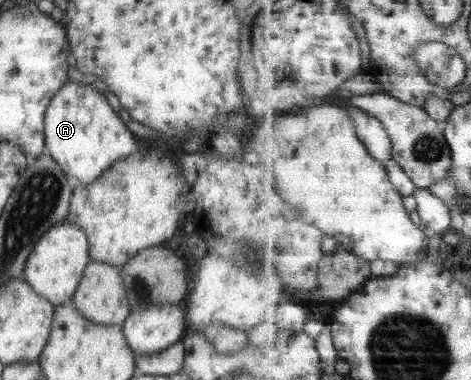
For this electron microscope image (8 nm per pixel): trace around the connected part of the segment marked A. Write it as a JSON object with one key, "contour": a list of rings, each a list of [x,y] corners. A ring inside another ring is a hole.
{"contour":[[[70,79],[62,84],[48,101],[43,116],[43,135],[45,148],[50,158],[58,164],[66,176],[74,179],[74,183],[80,184],[94,182],[102,171],[108,170],[108,166],[116,164],[116,160],[126,158],[136,150],[140,150],[141,144],[137,136],[130,132],[118,115],[116,116],[116,112],[112,110],[104,95],[98,93],[89,84],[73,82]]]}

